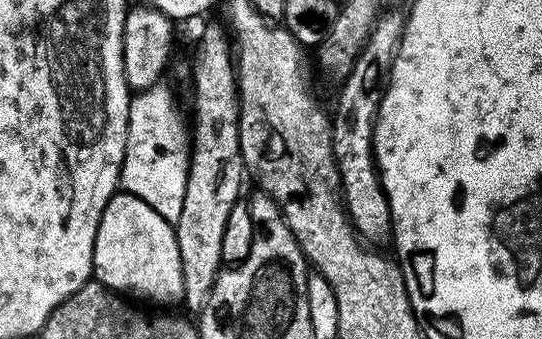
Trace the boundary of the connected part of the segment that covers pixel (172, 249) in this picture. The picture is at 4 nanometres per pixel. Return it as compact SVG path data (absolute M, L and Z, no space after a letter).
M118 191L111 197L99 223L92 262L99 282L113 292L158 305L178 305L184 300L185 279L175 226L137 196Z

